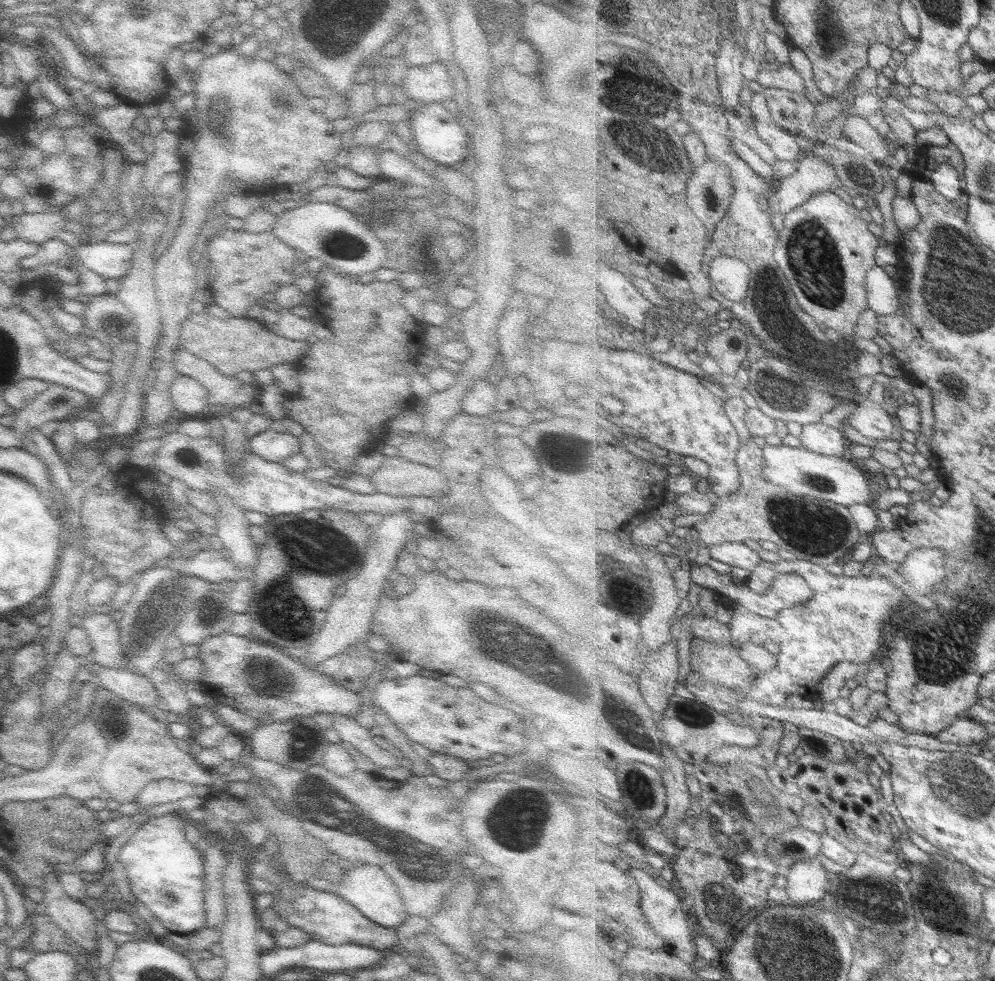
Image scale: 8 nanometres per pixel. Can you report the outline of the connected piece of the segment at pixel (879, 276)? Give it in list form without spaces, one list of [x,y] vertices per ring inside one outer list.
[[[876,267],[870,273],[870,279],[867,284],[869,289],[869,304],[871,309],[879,315],[897,316],[902,309],[900,302],[900,284],[888,276],[888,268]]]

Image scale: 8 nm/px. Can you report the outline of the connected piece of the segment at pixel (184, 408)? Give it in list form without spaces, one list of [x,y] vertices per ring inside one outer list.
[[[182,375],[172,382],[170,388],[174,408],[185,415],[198,416],[200,412],[209,412],[209,392],[200,381]]]

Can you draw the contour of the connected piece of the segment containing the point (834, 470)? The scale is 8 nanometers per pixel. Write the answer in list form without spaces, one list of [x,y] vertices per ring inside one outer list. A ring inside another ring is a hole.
[[[764,446],[764,477],[786,491],[792,491],[800,498],[810,496],[815,499],[830,500],[852,507],[854,504],[872,503],[872,482],[866,476],[864,467],[851,457],[824,456],[803,446]]]

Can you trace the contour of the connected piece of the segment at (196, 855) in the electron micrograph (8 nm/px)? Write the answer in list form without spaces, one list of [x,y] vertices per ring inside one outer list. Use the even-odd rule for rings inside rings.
[[[180,812],[161,815],[160,818],[150,818],[132,836],[120,850],[118,860],[127,871],[129,886],[138,900],[138,904],[147,905],[154,913],[156,923],[166,927],[170,935],[200,931],[206,924],[206,873],[204,866],[206,857],[202,856],[196,844],[186,840],[186,827],[190,821]]]

